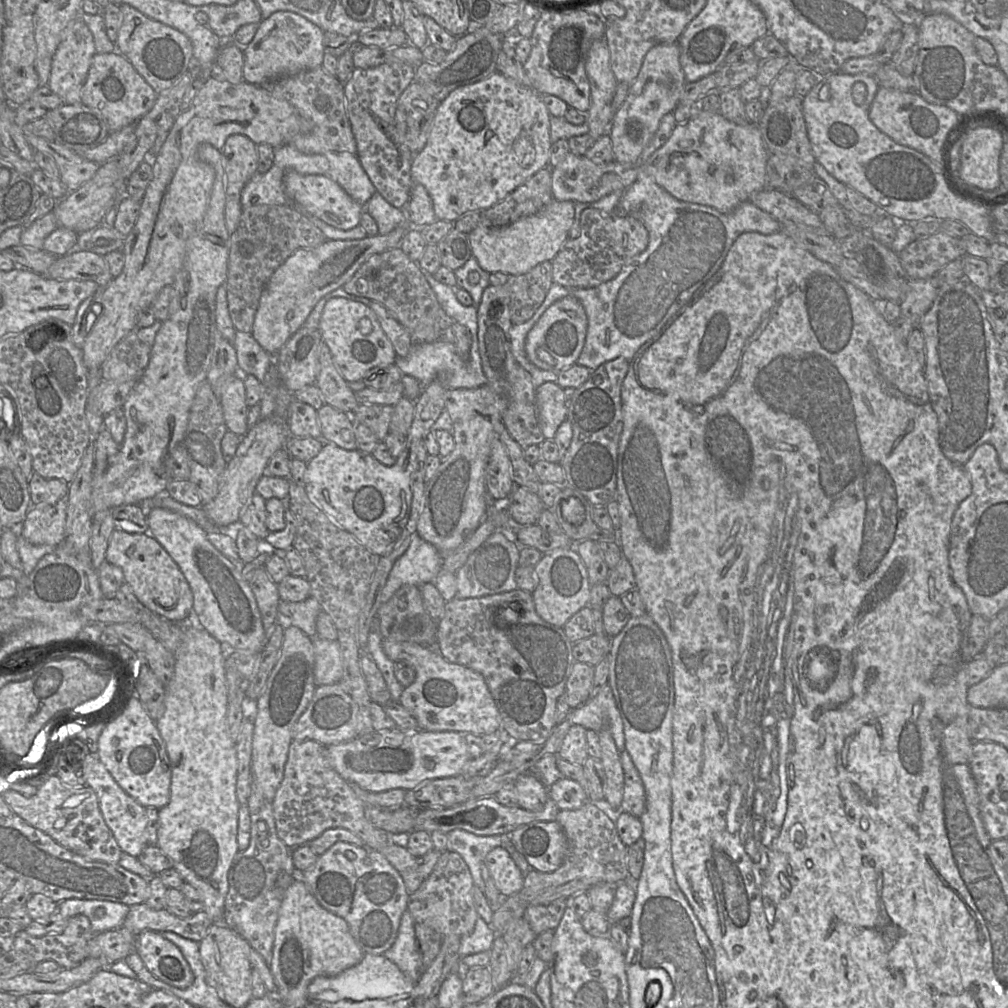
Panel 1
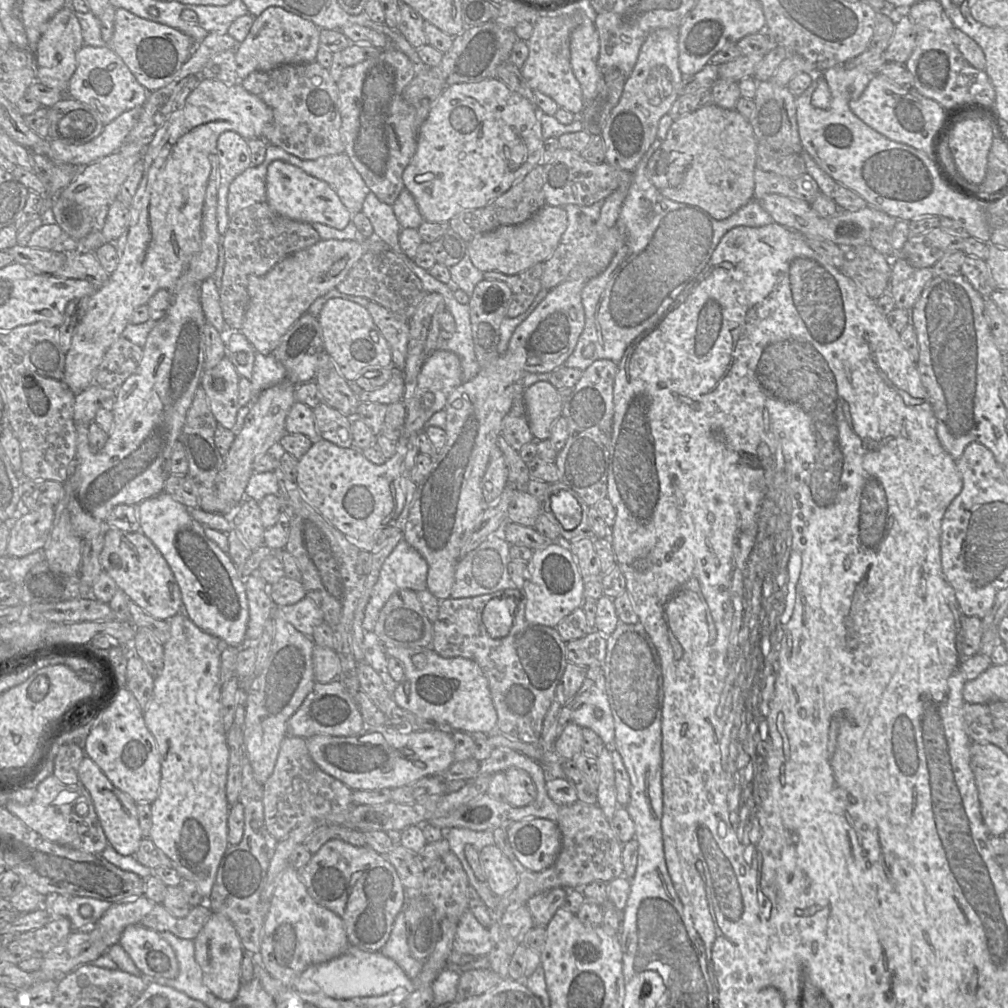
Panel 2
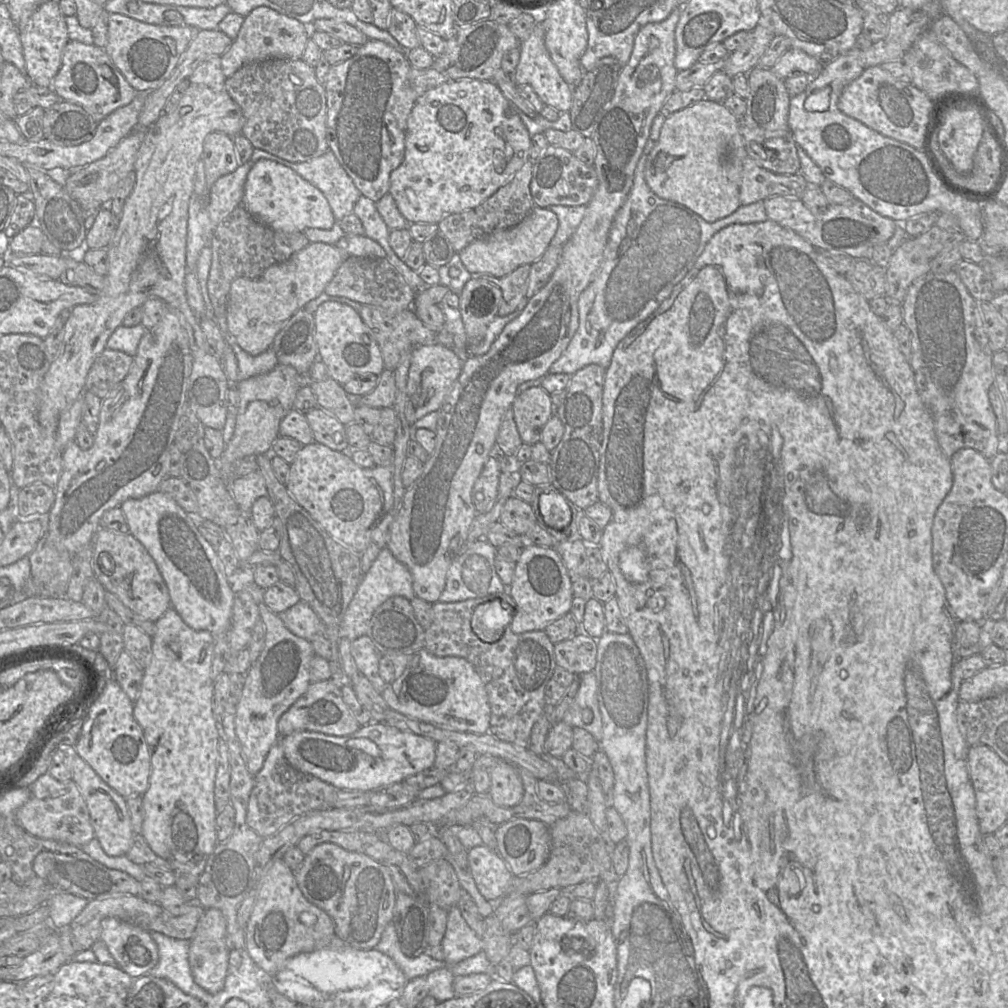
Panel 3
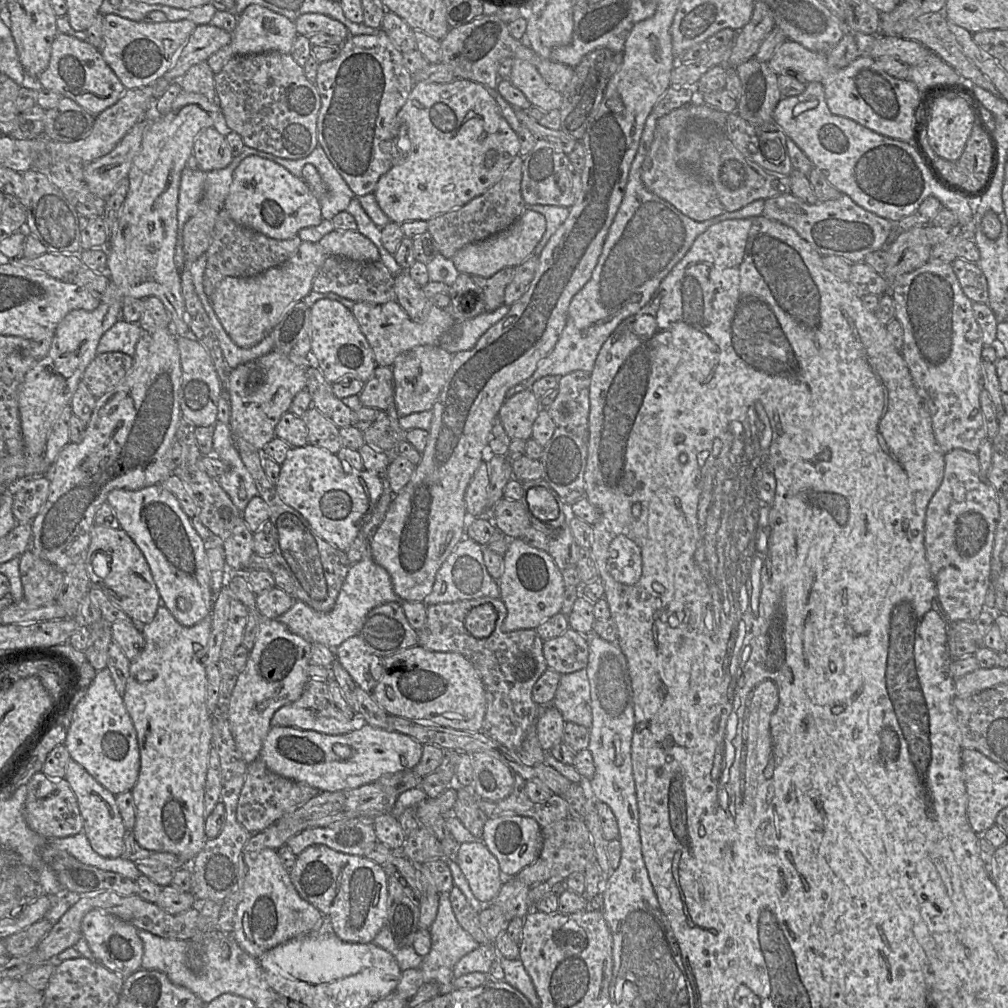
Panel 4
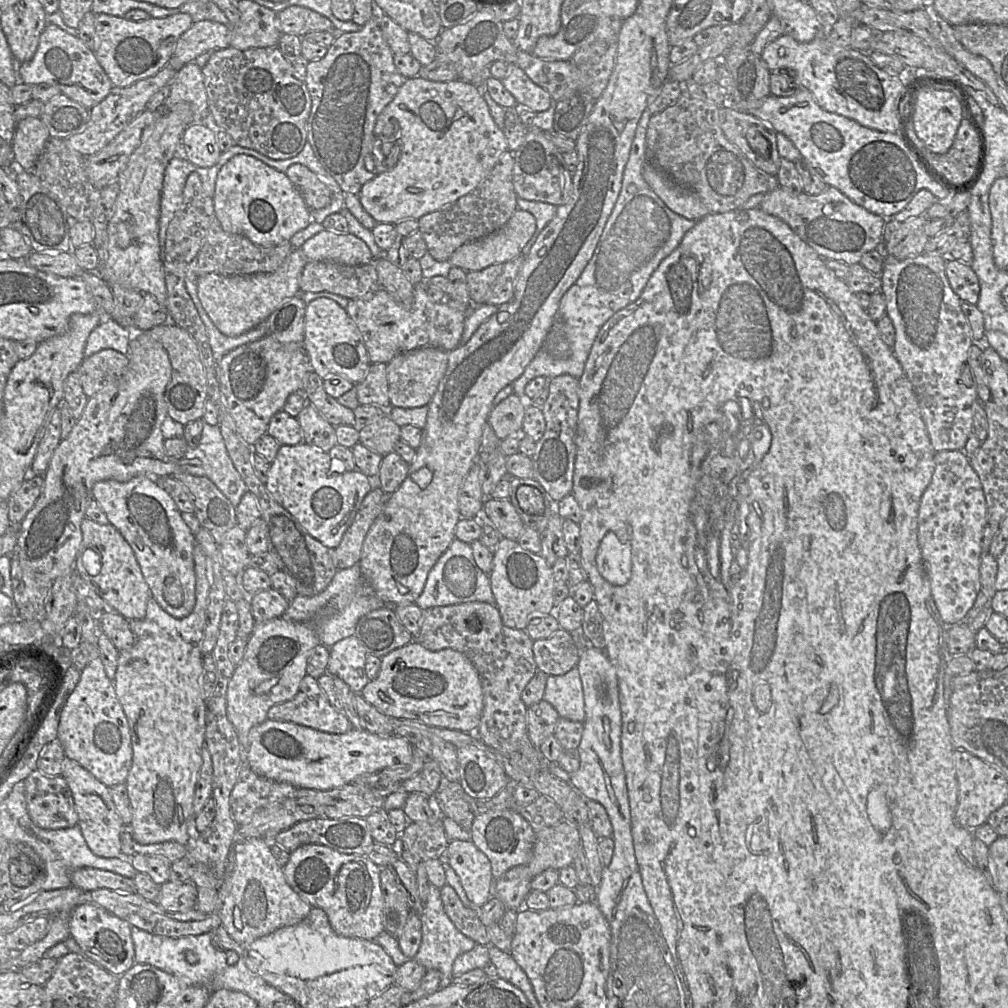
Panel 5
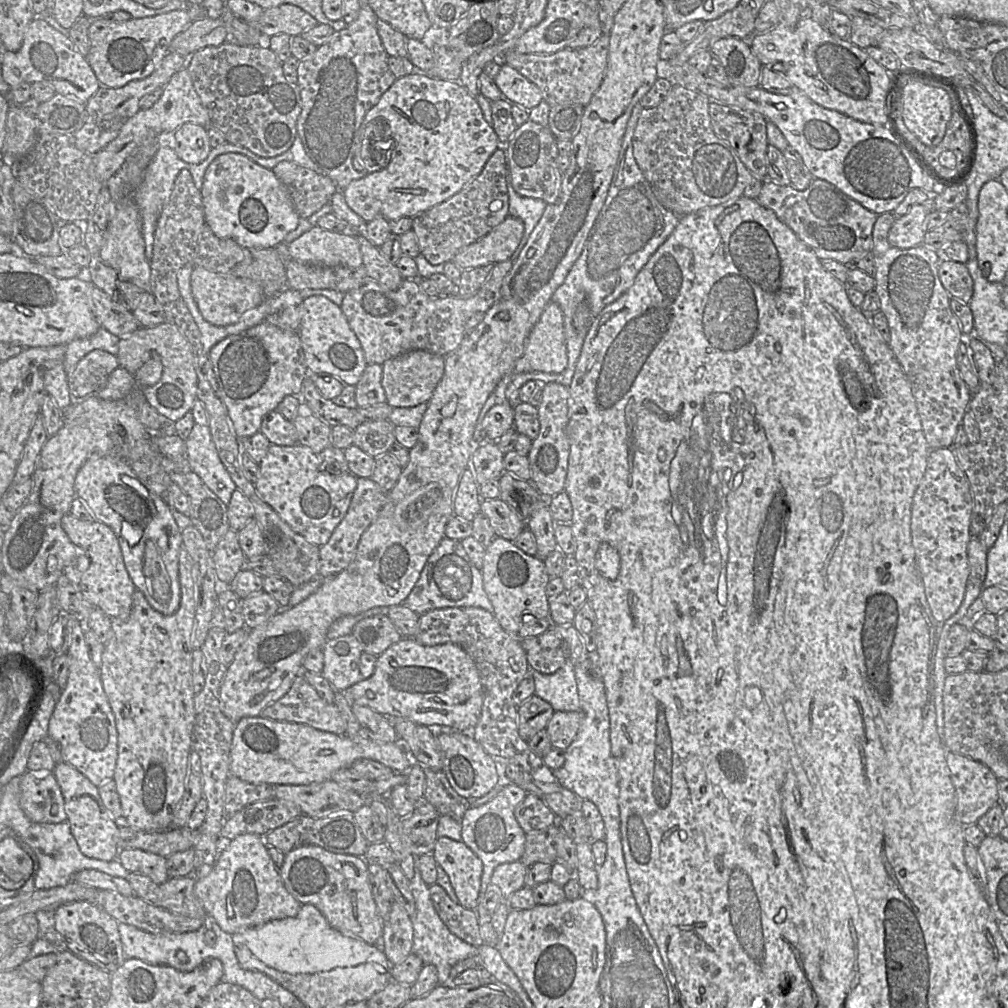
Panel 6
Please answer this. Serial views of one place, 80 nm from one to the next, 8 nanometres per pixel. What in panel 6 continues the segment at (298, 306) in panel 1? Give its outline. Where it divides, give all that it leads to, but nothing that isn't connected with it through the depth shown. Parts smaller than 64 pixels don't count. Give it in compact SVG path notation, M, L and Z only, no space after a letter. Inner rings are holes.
M194 267L190 277L191 292L203 318L216 326L228 326L236 323L241 315L261 304L267 296L262 286L247 278L219 274L201 267Z

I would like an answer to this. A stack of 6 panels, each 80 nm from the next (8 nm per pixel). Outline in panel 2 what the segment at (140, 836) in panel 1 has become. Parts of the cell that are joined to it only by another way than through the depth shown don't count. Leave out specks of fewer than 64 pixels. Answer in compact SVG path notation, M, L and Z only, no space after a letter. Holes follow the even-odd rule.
M84 756L77 774L79 783L90 793L95 811L108 844L123 856L133 856L143 838L139 825L136 802L127 794L116 788L99 766L88 756Z

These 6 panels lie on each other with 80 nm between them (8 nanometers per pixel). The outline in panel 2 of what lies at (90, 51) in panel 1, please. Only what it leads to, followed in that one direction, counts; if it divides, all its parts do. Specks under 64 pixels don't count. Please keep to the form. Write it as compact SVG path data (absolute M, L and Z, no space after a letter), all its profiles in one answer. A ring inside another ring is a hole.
M64 7L48 22L34 52L35 79L66 95L69 81L76 69L76 54L84 46L81 25L71 7Z

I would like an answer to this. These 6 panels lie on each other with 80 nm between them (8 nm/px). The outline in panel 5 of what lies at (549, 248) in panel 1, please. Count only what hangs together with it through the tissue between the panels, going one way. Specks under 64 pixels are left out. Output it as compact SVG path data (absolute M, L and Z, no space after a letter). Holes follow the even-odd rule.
M517 210L509 221L496 232L477 241L467 243L458 248L449 258L452 266L466 272L479 271L494 264L504 264L516 258L536 231L534 216L524 210Z

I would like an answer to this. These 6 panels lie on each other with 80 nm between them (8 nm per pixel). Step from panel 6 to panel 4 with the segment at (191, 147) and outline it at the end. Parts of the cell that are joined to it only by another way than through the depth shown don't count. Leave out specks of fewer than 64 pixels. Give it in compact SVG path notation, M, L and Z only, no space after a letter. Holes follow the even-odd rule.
M209 127L196 135L192 157L200 170L209 172L227 167L234 156L225 136Z

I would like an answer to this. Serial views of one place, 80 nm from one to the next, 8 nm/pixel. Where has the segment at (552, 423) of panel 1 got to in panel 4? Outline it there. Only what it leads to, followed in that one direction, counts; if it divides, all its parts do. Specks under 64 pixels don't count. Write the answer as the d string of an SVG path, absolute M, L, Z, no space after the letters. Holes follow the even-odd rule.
M525 389L506 399L497 418L511 439L526 441L532 438L533 423L541 408L539 398Z

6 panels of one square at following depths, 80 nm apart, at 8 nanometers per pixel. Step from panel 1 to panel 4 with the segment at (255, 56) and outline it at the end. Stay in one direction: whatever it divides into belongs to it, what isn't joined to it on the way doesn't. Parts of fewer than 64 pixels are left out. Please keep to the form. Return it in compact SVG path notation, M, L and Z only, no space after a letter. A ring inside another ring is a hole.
M252 4L246 7L238 16L238 23L235 30L231 33L230 43L212 54L206 62L216 74L220 72L223 66L235 56L269 51L278 51L290 54L297 35L298 32L294 21L271 11L266 7Z

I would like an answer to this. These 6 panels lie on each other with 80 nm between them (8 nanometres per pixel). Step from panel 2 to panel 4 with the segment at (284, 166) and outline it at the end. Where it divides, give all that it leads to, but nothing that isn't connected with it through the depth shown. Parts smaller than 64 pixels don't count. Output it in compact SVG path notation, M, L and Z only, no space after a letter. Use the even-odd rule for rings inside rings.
M258 156L245 157L235 168L223 210L236 223L277 240L290 239L300 230L315 227L324 220L320 201L302 179Z

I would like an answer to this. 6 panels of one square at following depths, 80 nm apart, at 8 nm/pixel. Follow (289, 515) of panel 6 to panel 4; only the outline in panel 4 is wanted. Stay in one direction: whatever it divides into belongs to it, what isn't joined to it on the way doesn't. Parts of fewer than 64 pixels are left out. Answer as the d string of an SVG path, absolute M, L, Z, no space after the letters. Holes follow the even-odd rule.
M309 443L290 447L280 467L275 487L282 501L297 510L321 538L343 551L385 491L382 478L373 471L343 466L336 454Z

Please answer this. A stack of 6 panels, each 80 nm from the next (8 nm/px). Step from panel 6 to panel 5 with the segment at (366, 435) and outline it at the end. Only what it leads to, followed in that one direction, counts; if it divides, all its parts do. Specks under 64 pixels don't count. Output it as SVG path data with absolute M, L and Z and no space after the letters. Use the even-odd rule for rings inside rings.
M388 414L374 418L359 430L359 443L382 456L393 452L400 439L400 426Z

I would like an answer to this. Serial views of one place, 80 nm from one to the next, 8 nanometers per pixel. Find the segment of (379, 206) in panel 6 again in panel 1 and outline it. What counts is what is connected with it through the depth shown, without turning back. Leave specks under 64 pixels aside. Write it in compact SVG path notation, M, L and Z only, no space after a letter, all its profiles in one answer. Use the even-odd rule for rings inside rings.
M495 72L482 81L459 87L441 101L436 109L425 147L414 157L411 164L410 173L412 185L413 183L420 184L426 189L432 200L433 210L438 220L454 222L468 212L487 209L502 201L508 194L526 182L537 171L542 168L550 167L548 166L550 161L550 147L552 144L550 138L550 116L548 109L534 88L523 87L499 72Z

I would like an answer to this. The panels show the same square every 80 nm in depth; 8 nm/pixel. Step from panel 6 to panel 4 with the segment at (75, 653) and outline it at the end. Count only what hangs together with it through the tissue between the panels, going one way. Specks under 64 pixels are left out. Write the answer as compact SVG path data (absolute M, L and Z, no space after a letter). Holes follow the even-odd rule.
M107 668L99 670L84 694L76 703L71 724L63 745L67 748L70 758L81 765L96 781L112 794L131 791L136 784L140 770L140 754L137 732L126 709L122 695L116 689Z

